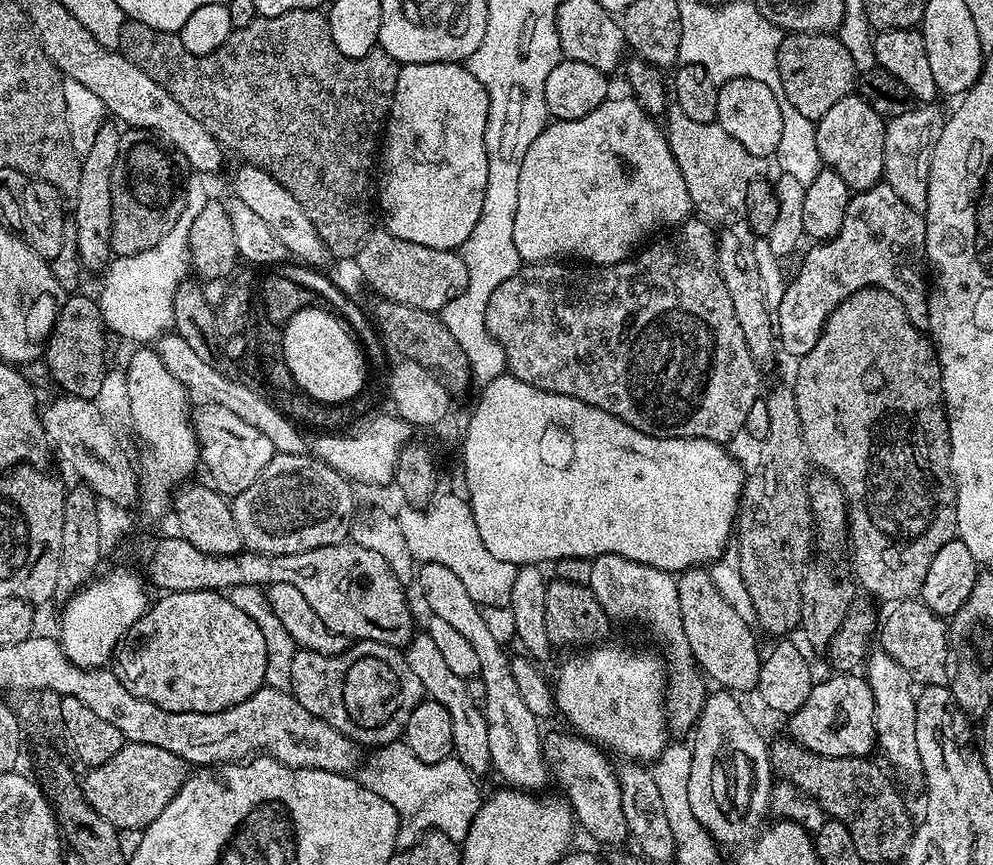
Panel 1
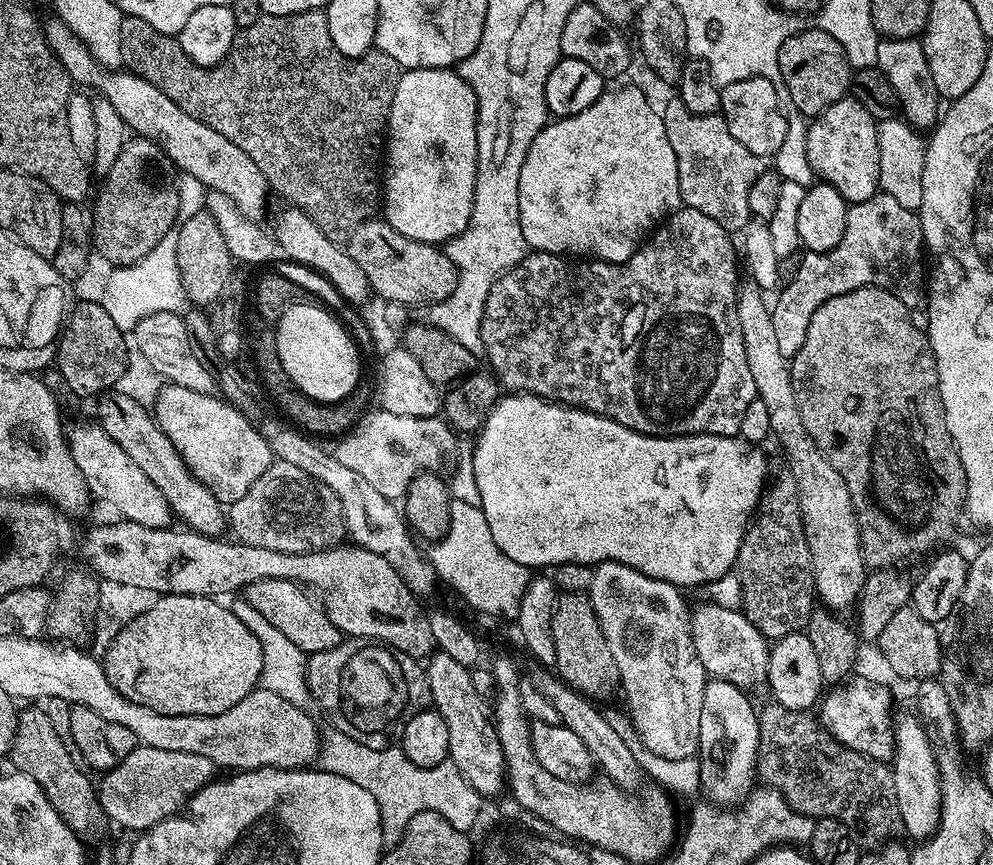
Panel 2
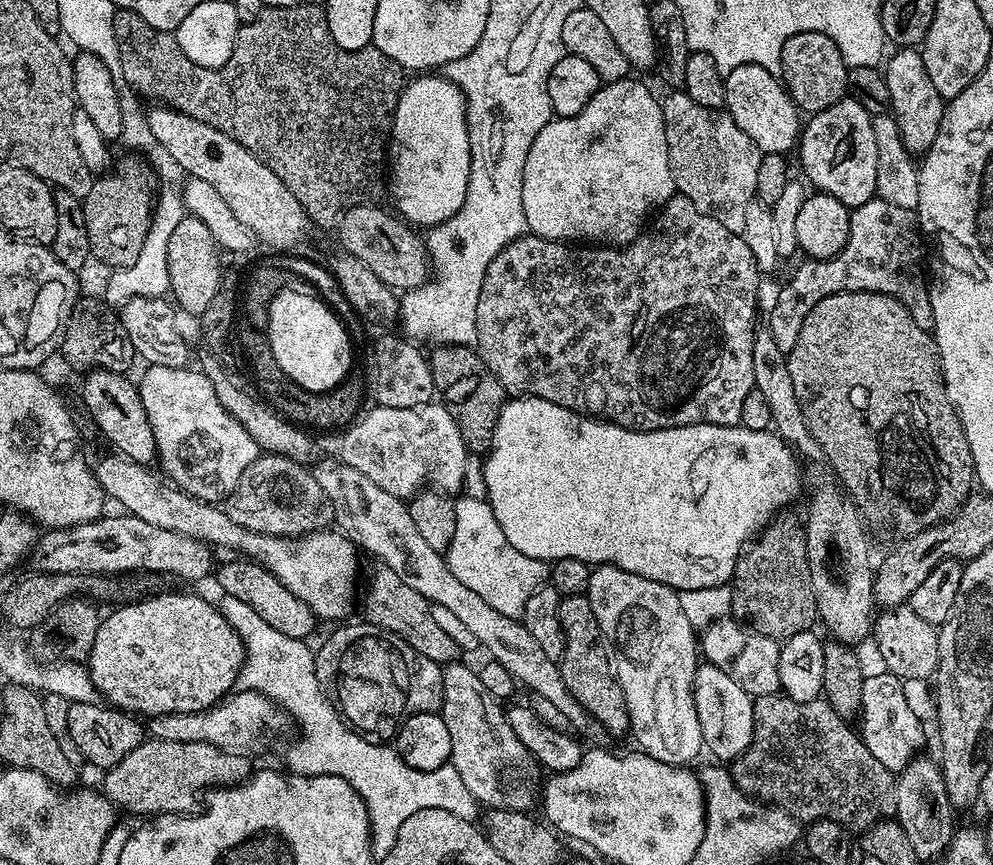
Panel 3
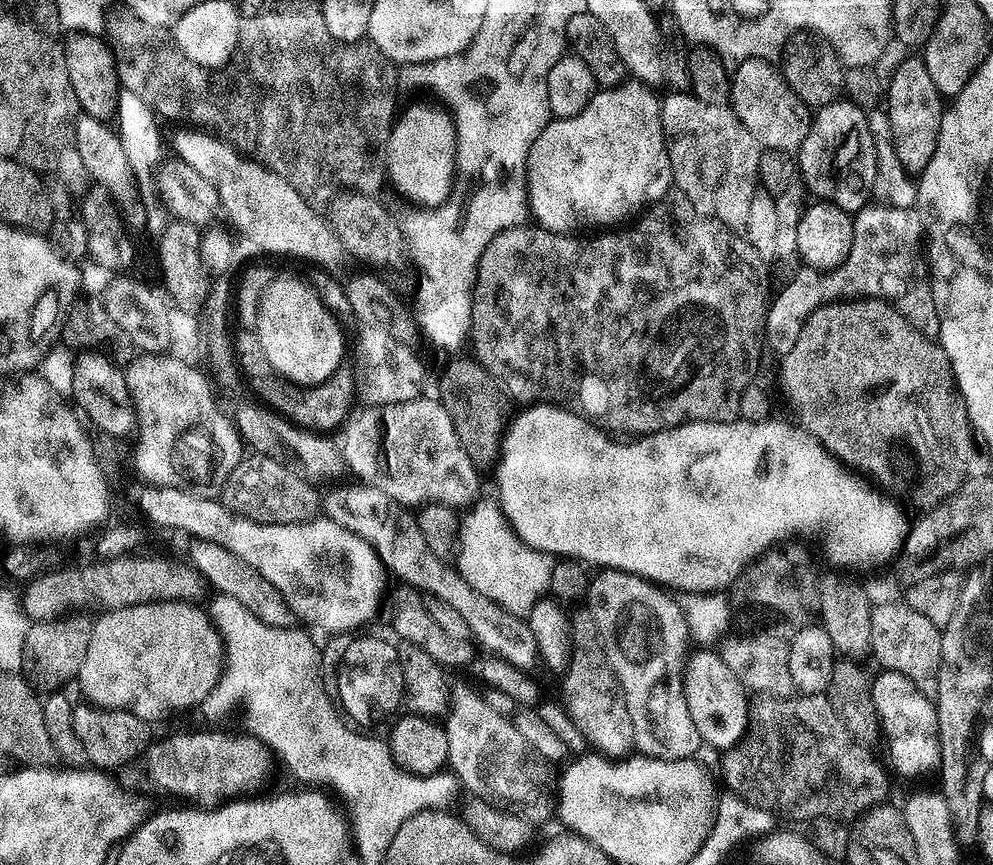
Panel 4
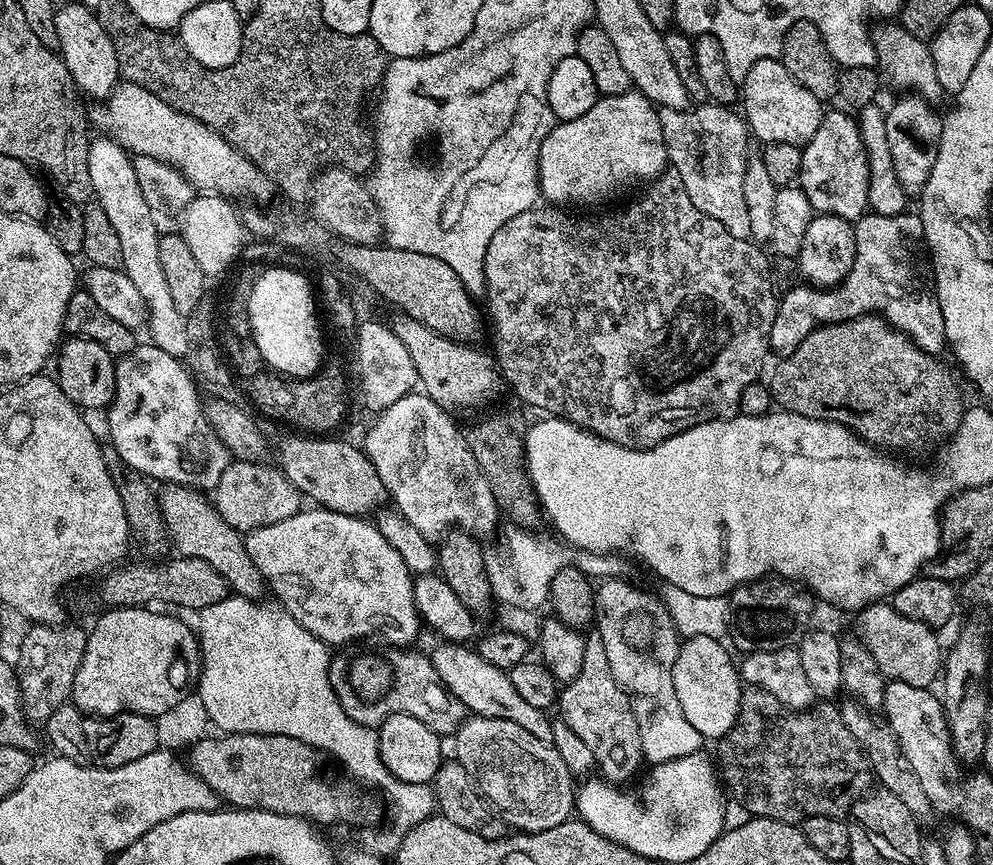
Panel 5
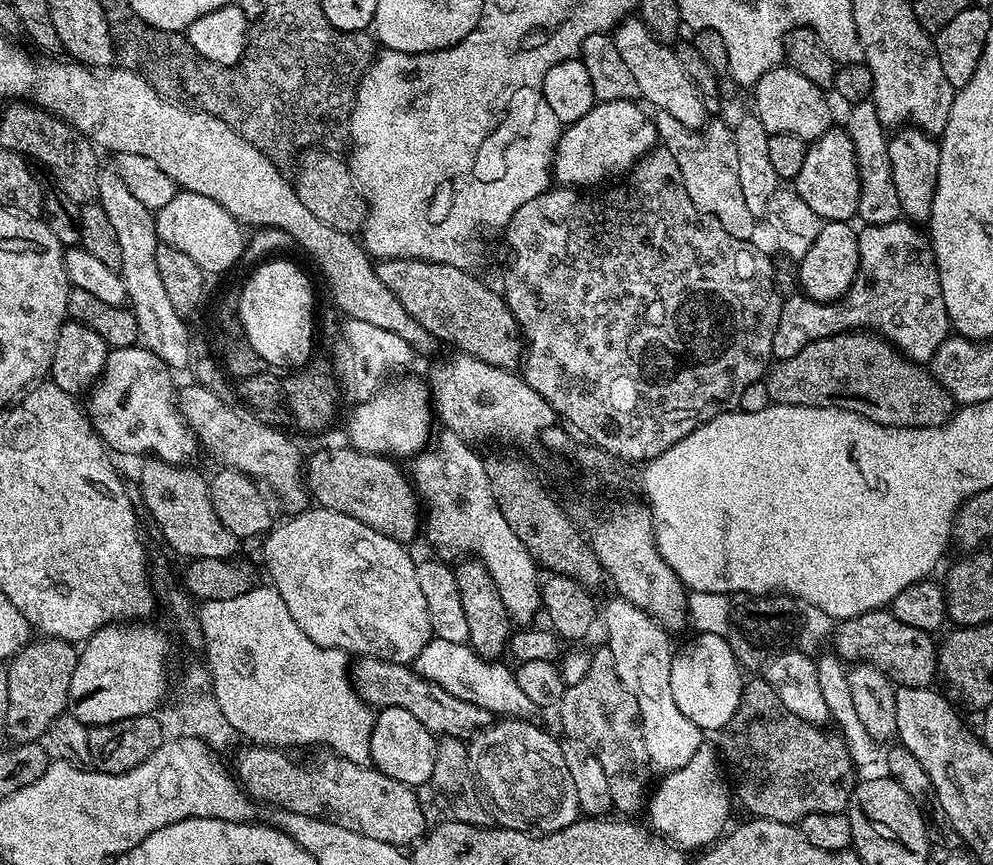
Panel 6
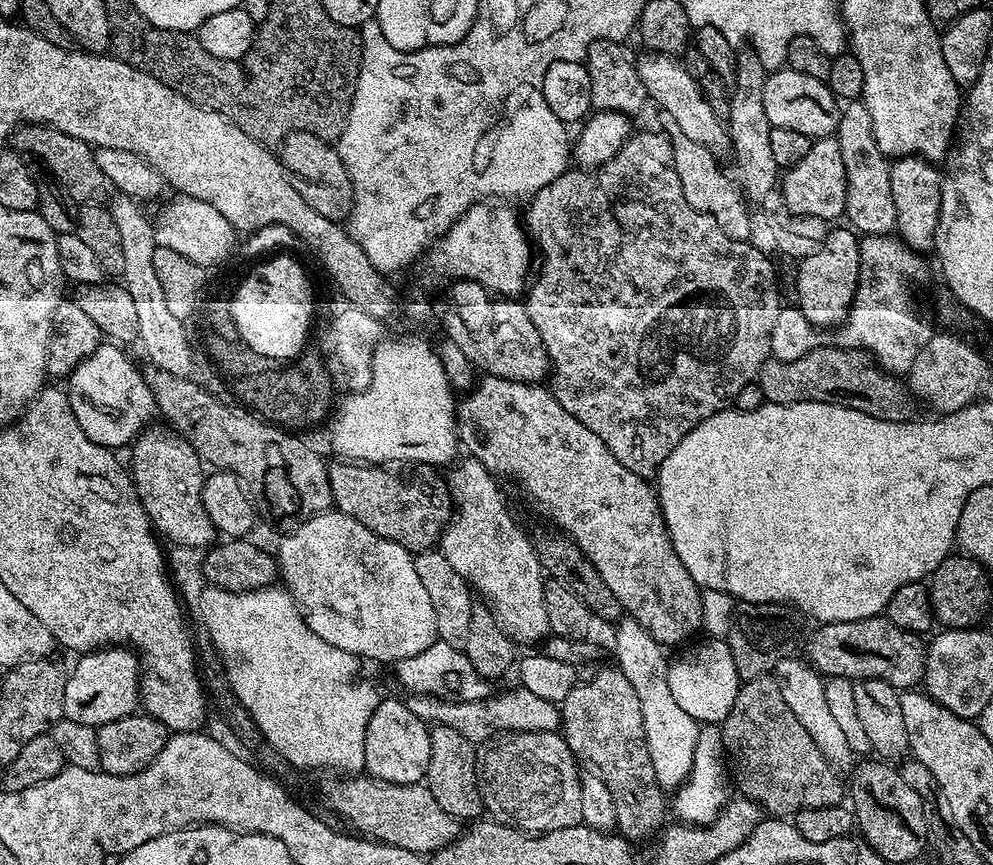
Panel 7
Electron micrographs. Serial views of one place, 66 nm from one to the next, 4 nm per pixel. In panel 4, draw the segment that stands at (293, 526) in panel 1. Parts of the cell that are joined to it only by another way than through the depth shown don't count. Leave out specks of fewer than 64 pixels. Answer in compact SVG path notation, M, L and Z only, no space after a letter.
M248 454L234 466L230 478L226 478L222 500L237 516L246 520L259 524L297 524L313 519L321 511L322 496L316 489L315 483L304 480L282 462Z

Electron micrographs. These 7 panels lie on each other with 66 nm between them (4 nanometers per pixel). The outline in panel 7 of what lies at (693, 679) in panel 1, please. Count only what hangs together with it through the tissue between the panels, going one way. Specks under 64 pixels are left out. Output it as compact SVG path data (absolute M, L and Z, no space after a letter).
M624 618L615 625L616 660L619 670L626 674L638 702L642 702L644 715L644 737L654 766L654 774L660 787L665 790L676 790L687 780L695 758L695 744L701 725L670 695L668 685L669 657L664 657L665 645L659 644L637 620Z

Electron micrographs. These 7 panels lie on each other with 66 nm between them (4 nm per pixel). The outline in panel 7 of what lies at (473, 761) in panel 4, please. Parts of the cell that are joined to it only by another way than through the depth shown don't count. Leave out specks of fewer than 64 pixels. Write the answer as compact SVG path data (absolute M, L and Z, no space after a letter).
M559 731L502 732L491 736L485 744L479 745L476 754L476 780L480 784L480 796L484 800L487 815L497 824L509 824L529 834L562 830L566 826L581 823L582 772L576 769L576 764L577 757L568 749L568 743Z

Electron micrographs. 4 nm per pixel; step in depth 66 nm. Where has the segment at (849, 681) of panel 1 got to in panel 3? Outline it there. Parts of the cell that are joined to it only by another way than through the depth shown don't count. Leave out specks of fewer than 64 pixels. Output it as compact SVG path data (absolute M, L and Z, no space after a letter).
M879 670L865 675L862 686L862 706L860 707L859 731L862 733L864 745L893 774L898 774L917 755L916 752L924 744L924 728L904 693L905 681L893 672Z

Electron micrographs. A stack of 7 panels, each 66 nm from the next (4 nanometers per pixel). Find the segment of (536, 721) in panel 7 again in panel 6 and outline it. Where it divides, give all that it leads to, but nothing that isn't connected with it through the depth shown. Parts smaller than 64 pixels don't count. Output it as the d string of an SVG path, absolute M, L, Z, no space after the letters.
M362 656L351 665L350 675L356 691L365 704L376 710L381 708L410 710L410 714L414 714L414 718L418 718L418 722L422 722L426 730L430 730L440 738L446 736L471 738L479 729L488 727L494 720L493 713L482 710L482 706L474 706L474 702L462 702L462 698L454 698L454 694L422 678L417 674L415 667L407 664L395 664L373 656Z

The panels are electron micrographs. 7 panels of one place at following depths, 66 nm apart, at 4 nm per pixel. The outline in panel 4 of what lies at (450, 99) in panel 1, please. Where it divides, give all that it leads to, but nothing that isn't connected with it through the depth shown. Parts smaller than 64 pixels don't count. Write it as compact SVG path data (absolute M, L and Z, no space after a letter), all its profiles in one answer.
M412 104L399 113L388 143L388 176L400 192L420 206L444 203L456 175L456 125L443 107Z

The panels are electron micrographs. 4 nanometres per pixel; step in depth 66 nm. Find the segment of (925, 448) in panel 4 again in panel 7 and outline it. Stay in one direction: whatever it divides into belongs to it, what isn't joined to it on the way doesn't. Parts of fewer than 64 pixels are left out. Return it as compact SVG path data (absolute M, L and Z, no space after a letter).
M816 348L798 362L782 362L770 358L760 367L758 383L765 401L770 404L830 402L862 410L879 420L906 420L913 415L913 399L905 385L892 373L885 372L867 352L858 348Z

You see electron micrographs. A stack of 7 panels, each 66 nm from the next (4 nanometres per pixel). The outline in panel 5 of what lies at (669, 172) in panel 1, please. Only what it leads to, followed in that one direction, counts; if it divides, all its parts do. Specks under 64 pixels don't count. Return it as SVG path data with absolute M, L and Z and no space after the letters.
M633 90L613 96L600 96L594 106L582 114L582 118L559 121L550 134L541 140L540 152L534 157L534 163L538 166L541 197L549 205L568 206L564 204L596 204L639 176L644 182L651 181L669 167L670 161L657 105Z

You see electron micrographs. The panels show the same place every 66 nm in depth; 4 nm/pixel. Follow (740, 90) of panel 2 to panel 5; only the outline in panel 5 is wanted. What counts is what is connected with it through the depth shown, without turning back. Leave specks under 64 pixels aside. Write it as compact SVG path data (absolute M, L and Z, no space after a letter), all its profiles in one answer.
M779 58L755 60L742 78L742 115L751 135L760 139L761 145L790 142L805 145L818 130L826 111L825 105L806 86L802 86L786 70Z

